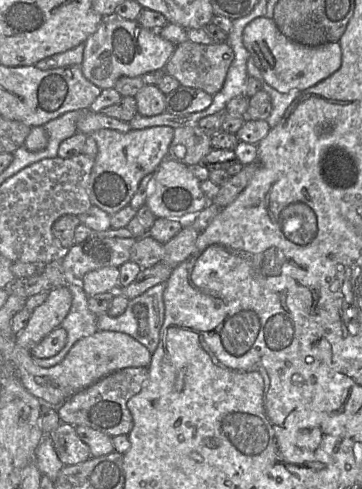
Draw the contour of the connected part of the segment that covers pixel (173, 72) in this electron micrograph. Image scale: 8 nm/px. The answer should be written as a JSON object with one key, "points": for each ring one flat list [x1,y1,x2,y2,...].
{"points":[[186,40,176,45,164,69,182,86,200,89,213,96,222,89,233,60,234,51,227,42,204,45]]}

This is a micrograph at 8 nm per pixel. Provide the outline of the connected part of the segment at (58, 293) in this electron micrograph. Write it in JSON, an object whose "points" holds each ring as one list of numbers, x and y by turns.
{"points":[[67,286,48,291,46,300,31,311,27,325,14,338,16,345,29,351,52,330,59,327,72,304,72,294]]}

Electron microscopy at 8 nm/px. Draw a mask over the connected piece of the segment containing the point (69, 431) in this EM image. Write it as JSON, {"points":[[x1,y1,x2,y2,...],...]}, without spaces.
{"points":[[60,423,54,431,46,435,51,439,64,466,77,465,91,457,89,446,79,438,76,428,71,424]]}

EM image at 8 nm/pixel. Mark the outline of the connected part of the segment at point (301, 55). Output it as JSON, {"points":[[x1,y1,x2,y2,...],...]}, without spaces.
{"points":[[257,17,244,28,243,42,265,81,281,93,304,91,335,73,342,65,339,42,306,46,289,40,272,18]]}

